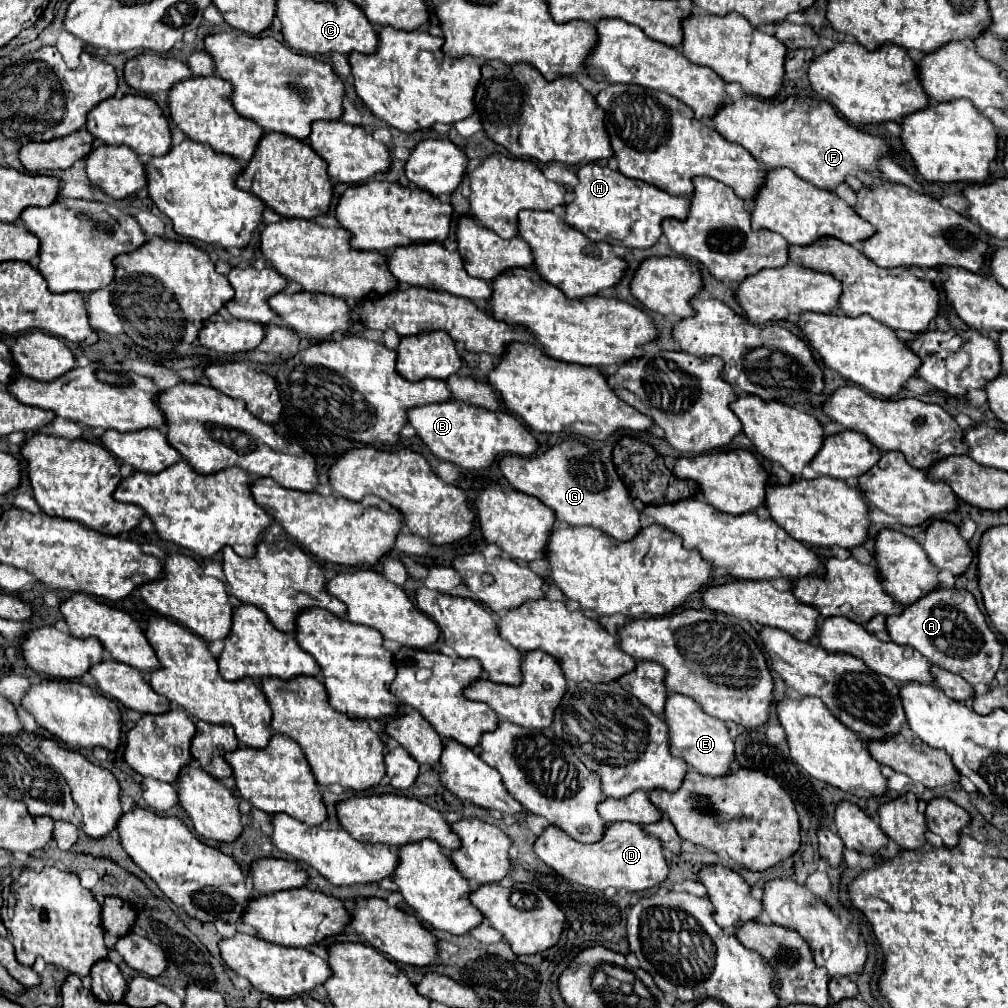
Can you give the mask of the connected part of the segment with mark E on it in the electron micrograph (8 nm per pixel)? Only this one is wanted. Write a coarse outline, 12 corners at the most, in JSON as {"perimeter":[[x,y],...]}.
{"perimeter":[[669,692],[669,750],[707,776],[729,772],[727,726]]}

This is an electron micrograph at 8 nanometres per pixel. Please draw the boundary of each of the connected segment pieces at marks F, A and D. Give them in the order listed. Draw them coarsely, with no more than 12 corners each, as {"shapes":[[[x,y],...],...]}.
{"shapes":[[[743,96],[711,120],[765,168],[825,190],[875,174],[881,138],[825,100]],[[935,588],[887,616],[893,642],[989,684],[1001,644],[969,590]],[[607,824],[579,844],[547,826],[535,854],[569,882],[641,892],[669,874],[655,836]]]}

